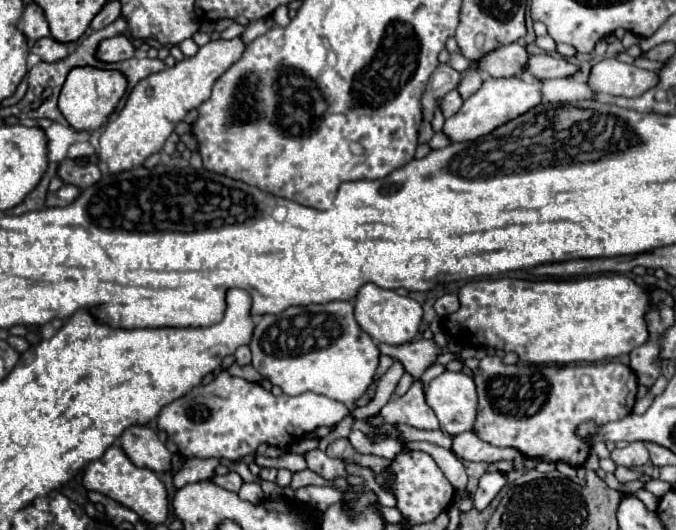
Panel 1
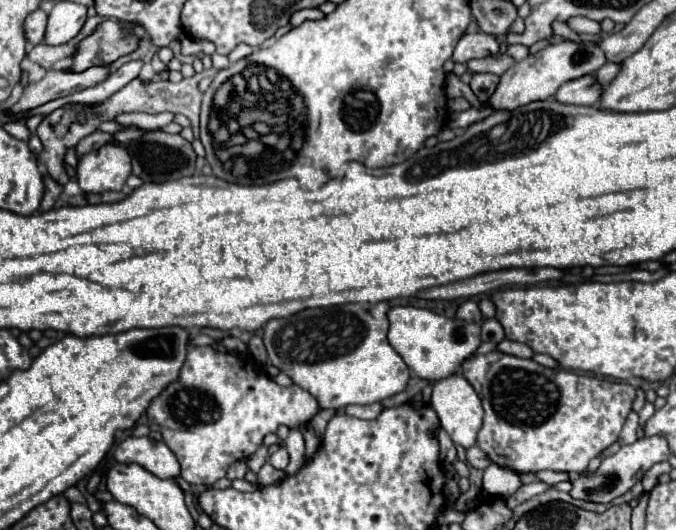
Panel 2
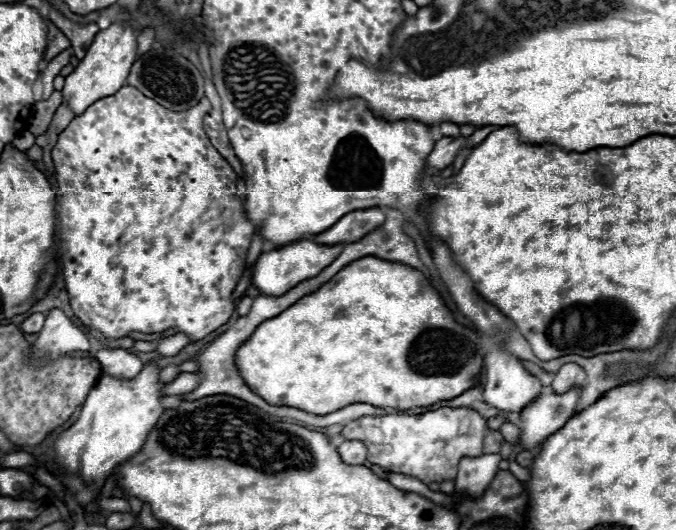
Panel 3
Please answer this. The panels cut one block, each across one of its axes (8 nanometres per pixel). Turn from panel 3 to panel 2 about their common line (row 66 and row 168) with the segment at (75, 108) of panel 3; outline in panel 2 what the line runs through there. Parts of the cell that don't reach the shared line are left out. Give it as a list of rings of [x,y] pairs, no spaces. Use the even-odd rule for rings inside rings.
[[[128,128],[114,134],[116,142],[84,154],[84,158],[78,158],[76,178],[82,192],[100,194],[106,190],[122,190],[126,178],[130,176],[130,156],[126,152],[126,144],[134,138],[140,138],[142,134],[142,130]]]

